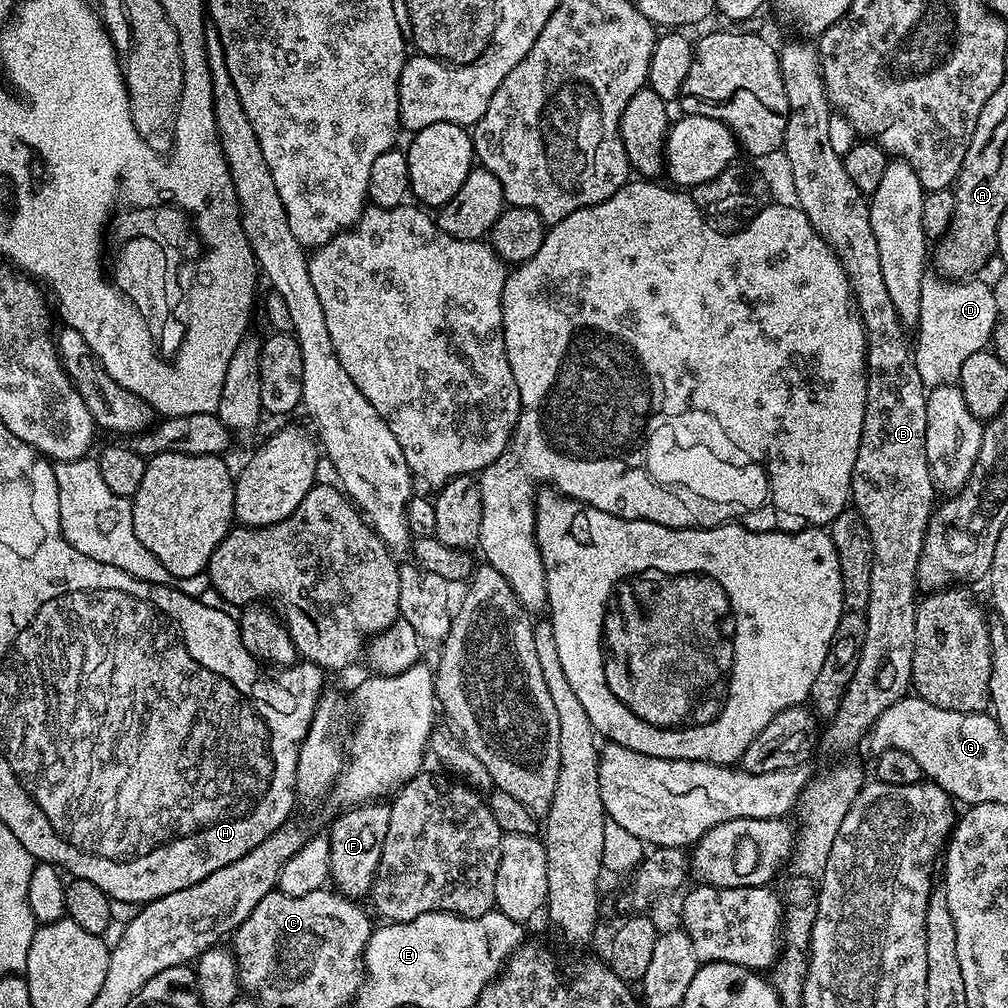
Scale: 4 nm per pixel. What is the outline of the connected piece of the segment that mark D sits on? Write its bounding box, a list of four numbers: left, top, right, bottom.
[912,272,999,387]

